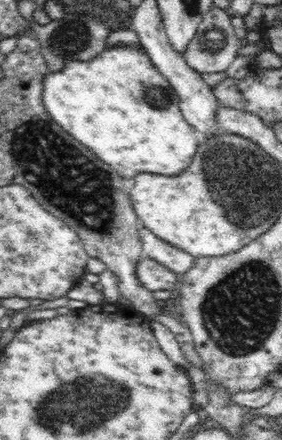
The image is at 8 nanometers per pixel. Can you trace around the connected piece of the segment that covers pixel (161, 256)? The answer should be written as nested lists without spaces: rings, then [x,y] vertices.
[[[142,225],[139,226],[139,239],[141,239],[143,256],[155,259],[159,264],[166,266],[179,275],[187,272],[195,264],[194,256],[157,238]]]

